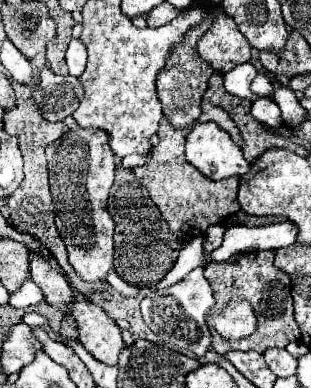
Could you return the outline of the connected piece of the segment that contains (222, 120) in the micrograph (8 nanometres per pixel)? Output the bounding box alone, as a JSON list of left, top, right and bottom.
[197,101,241,145]

